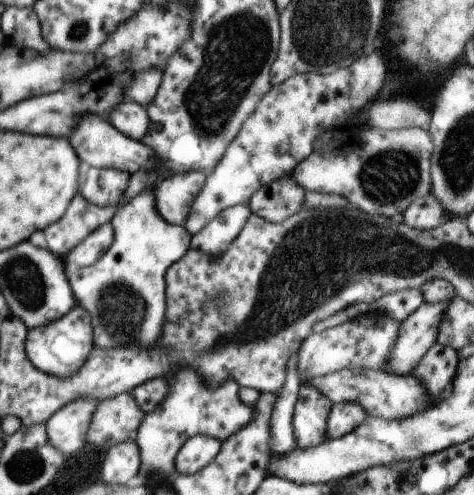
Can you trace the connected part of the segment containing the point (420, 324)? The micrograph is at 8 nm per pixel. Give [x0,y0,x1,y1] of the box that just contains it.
[388,301,449,376]

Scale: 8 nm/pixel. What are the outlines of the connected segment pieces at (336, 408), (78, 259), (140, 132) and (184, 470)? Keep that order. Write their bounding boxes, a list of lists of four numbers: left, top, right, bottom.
[[326,402,367,441],[65,222,115,267],[108,100,151,140],[176,435,223,474]]

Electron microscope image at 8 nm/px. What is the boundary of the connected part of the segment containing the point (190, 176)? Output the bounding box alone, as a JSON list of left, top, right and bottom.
[154,171,206,226]

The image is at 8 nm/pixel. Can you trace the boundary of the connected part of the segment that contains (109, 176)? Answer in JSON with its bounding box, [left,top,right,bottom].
[80,168,130,208]

